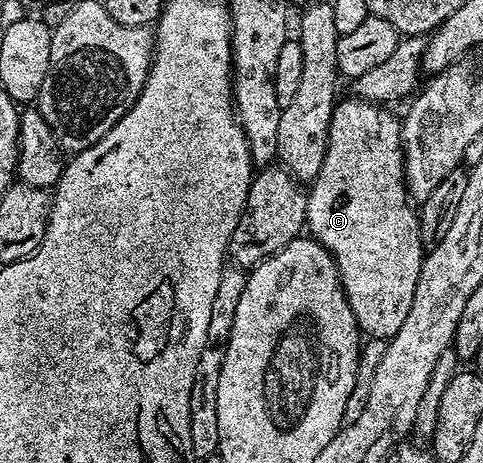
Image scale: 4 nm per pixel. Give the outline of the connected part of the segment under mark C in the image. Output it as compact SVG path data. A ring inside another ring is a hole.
M349 98L339 99L334 105L334 113L330 119L330 145L324 154L324 166L320 166L320 174L308 188L306 197L306 228L313 239L320 241L334 256L338 267L338 273L342 279L342 285L346 291L348 304L352 306L352 314L356 314L356 322L359 329L367 337L375 340L389 340L404 326L404 318L408 318L408 310L412 310L412 298L416 294L416 282L420 278L422 261L424 259L424 245L420 238L420 226L418 225L418 213L415 205L411 203L410 193L406 191L406 171L404 170L404 158L402 157L402 121L396 115L390 113L389 107L372 104L368 100Z

